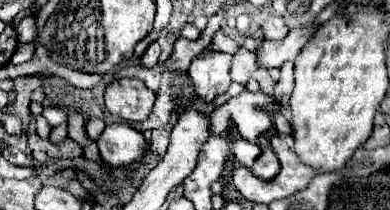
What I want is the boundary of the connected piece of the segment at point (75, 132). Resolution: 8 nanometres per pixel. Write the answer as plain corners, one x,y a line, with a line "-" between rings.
73,112
69,115
68,119
68,135
74,139
81,146
86,144
88,135
85,131
85,121
80,113

